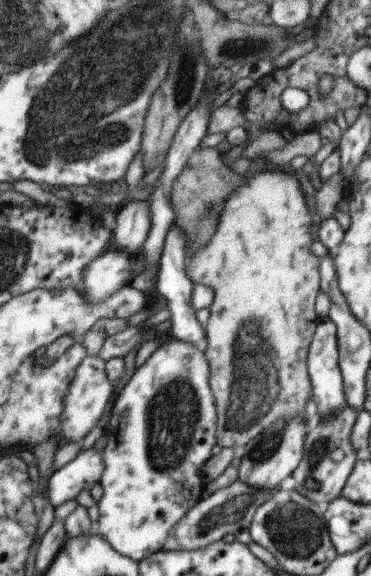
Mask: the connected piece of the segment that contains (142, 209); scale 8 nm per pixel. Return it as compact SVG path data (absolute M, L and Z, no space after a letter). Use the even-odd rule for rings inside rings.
M148 196L144 200L130 199L122 205L116 215L113 230L114 247L135 256L150 234L150 204Z

